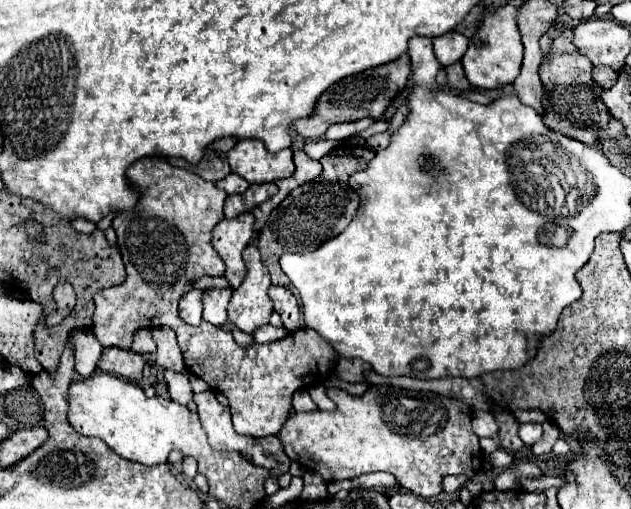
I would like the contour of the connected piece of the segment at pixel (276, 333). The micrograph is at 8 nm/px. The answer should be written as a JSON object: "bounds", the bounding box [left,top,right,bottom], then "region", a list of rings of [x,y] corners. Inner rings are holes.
{"bounds":[253,324,287,344],"region":[[[271,324],[257,328],[255,334],[253,334],[255,342],[259,342],[259,344],[275,342],[275,340],[281,340],[281,338],[285,338],[285,336],[287,336],[287,330],[285,330],[285,328],[273,328]]]}

